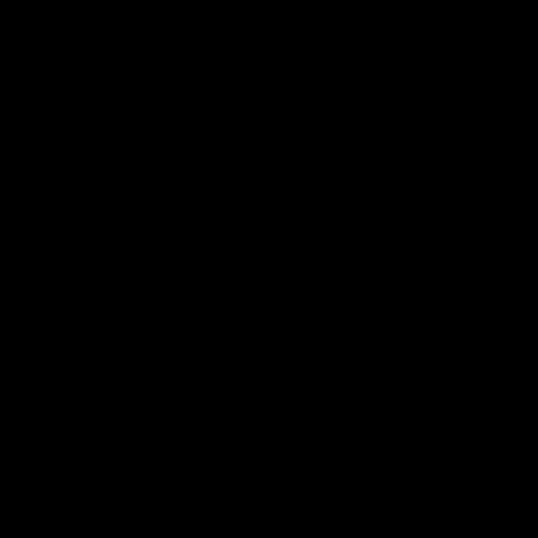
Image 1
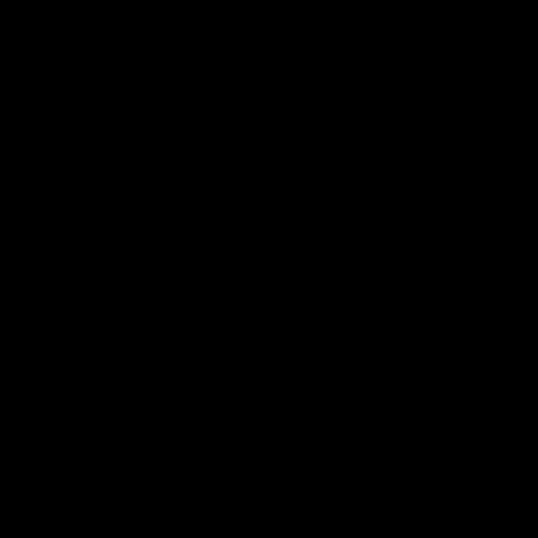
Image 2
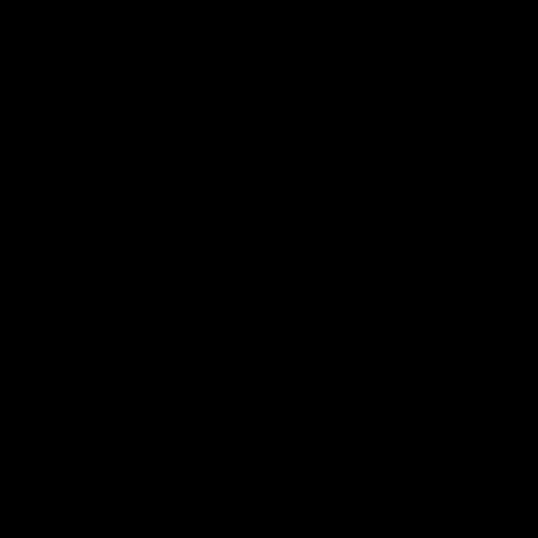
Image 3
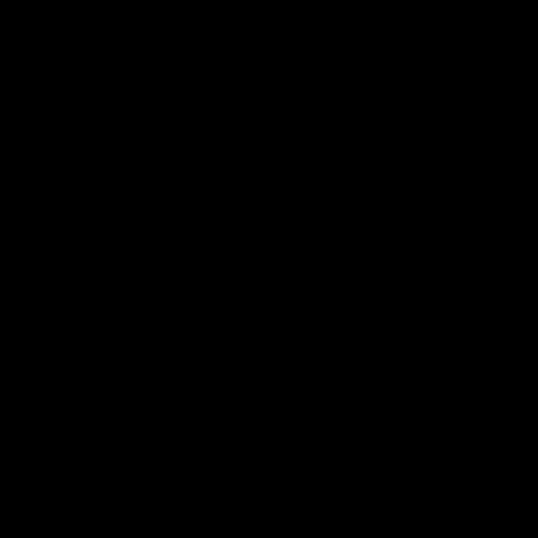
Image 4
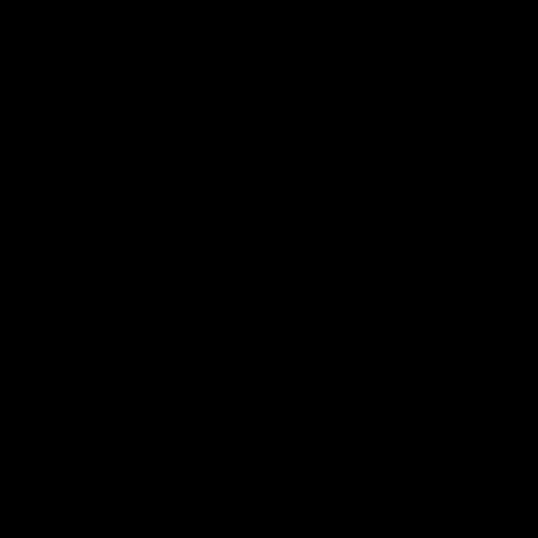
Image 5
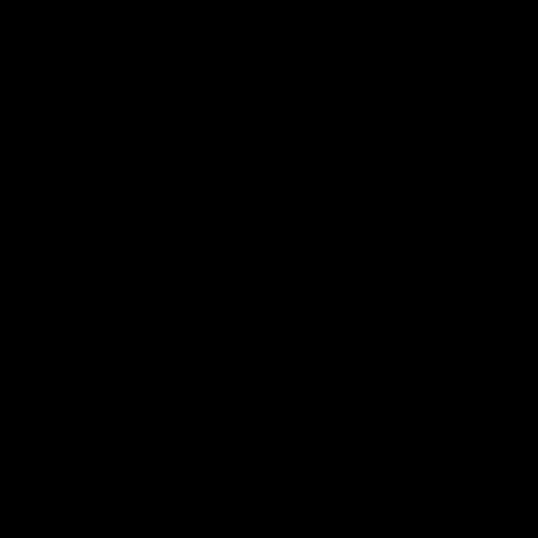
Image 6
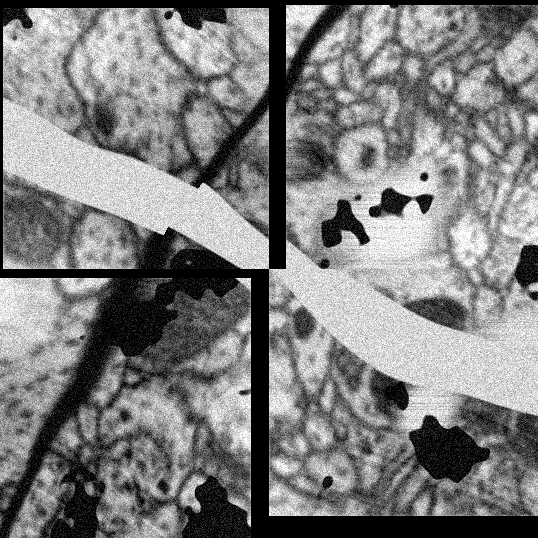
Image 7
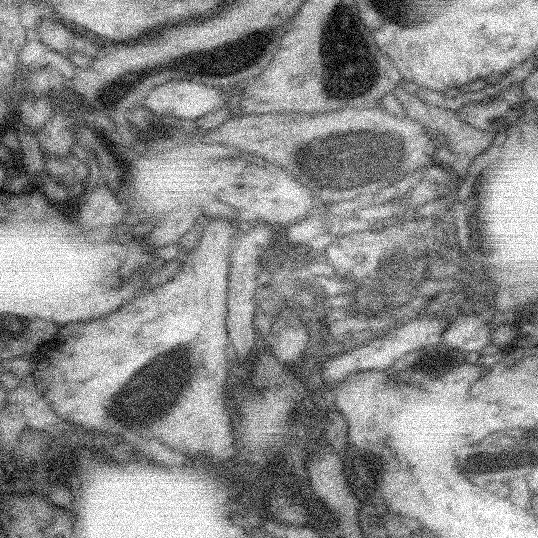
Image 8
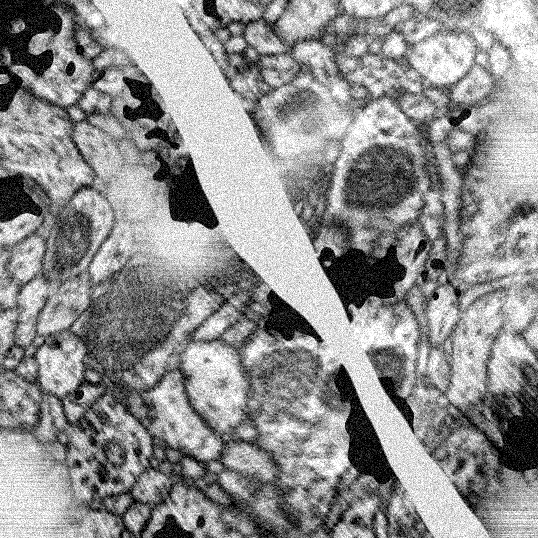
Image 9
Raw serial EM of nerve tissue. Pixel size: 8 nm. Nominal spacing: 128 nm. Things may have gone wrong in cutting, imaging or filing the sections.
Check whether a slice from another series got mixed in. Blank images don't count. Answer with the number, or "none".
8

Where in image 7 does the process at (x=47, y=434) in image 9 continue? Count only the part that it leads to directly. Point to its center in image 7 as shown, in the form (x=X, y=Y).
(x=87, y=417)

